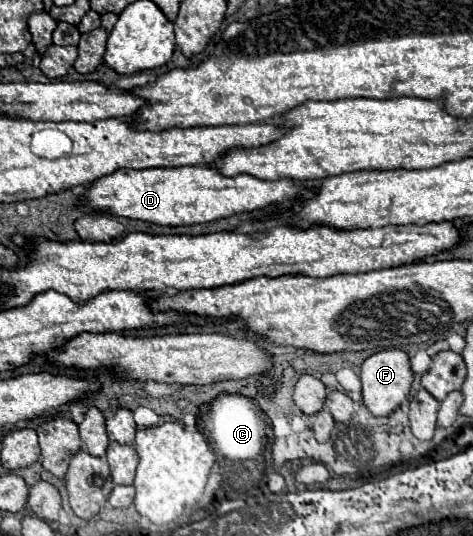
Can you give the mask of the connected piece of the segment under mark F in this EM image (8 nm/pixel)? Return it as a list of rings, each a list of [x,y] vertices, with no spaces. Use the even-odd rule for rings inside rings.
[[[386,349],[386,351],[378,351],[378,353],[370,355],[362,363],[362,375],[360,377],[362,377],[364,405],[370,409],[372,415],[384,417],[384,415],[394,411],[396,407],[400,407],[408,399],[414,373],[410,369],[410,361],[408,361],[408,355],[404,351],[400,351],[400,349]]]

